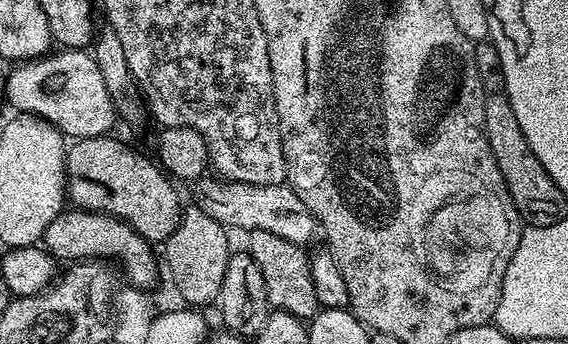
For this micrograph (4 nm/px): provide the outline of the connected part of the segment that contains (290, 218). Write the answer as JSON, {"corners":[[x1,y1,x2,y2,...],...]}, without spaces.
{"corners":[[221,178,208,179,201,179,195,185,195,188,197,187,195,203,225,228,270,230,270,234,278,234,278,238,286,238,286,242,294,242,301,246,308,246,308,243,318,236,316,216,305,206,302,198,298,198,296,191,288,187,287,183,250,185]]}

